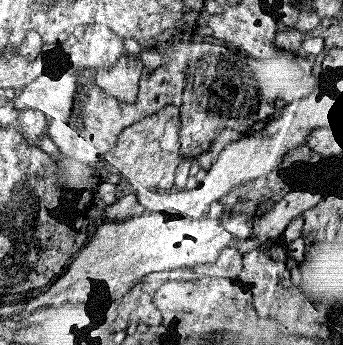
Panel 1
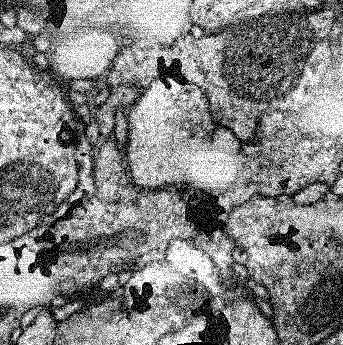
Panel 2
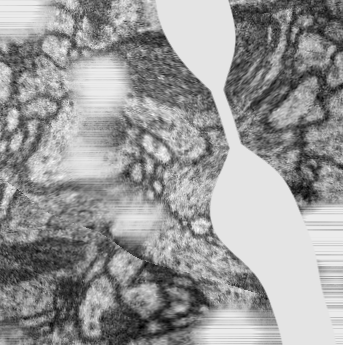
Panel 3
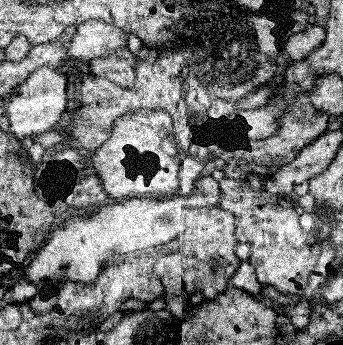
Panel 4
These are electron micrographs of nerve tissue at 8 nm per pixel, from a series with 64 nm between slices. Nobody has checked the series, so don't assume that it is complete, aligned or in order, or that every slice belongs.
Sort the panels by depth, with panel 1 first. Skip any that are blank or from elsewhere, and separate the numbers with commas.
1, 4, 2, 3

